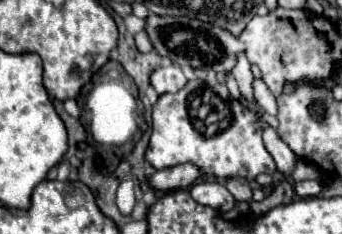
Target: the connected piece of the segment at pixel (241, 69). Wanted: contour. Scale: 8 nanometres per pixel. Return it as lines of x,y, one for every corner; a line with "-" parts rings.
245,53
237,55
237,63
231,69
231,75
237,79
241,95
247,97
247,99
251,99
251,79
253,79
253,73
251,73
251,63
247,61

